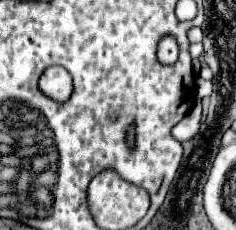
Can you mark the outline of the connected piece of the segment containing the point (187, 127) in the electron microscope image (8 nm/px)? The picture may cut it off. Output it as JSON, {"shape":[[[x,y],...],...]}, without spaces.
{"shape":[[[196,99],[189,113],[172,128],[172,136],[179,142],[187,141],[191,136],[199,134],[200,121],[202,117],[202,103]]]}

